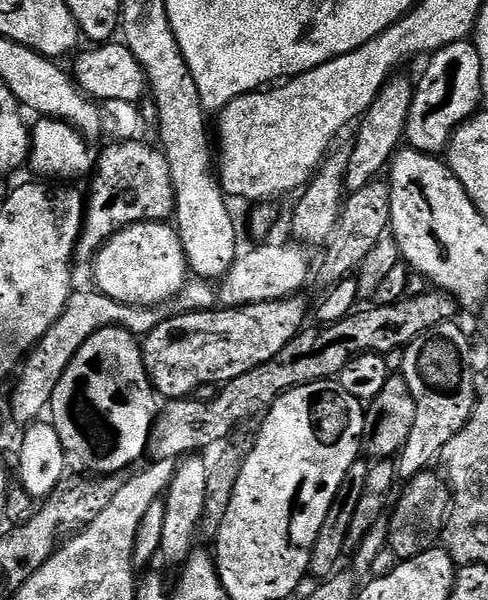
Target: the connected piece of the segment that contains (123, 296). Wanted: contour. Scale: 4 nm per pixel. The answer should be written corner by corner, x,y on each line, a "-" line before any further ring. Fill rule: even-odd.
142,221
122,228
95,253
97,291
122,304
150,307
178,296
186,284
189,264
177,229
168,222

